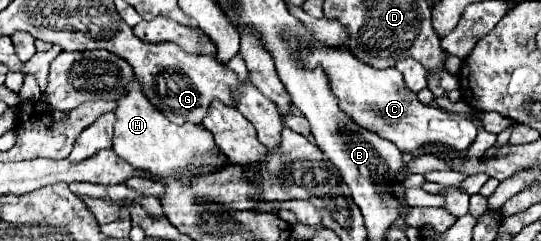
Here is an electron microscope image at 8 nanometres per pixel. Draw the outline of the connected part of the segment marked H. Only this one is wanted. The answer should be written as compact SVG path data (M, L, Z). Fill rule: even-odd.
M134 80L132 88L118 100L114 110L116 124L114 124L114 152L124 158L130 166L140 170L150 170L158 178L172 178L172 180L192 180L190 174L180 174L190 162L198 160L208 150L218 150L214 144L212 134L198 124L182 124L176 126L164 114L148 102L144 96L140 82Z

